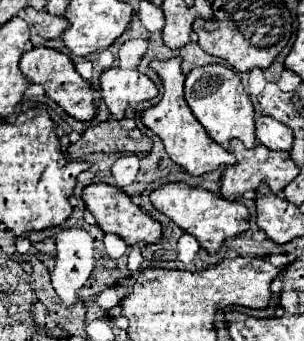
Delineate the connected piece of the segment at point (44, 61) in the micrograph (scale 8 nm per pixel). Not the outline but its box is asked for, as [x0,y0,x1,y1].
[20,46,96,120]

